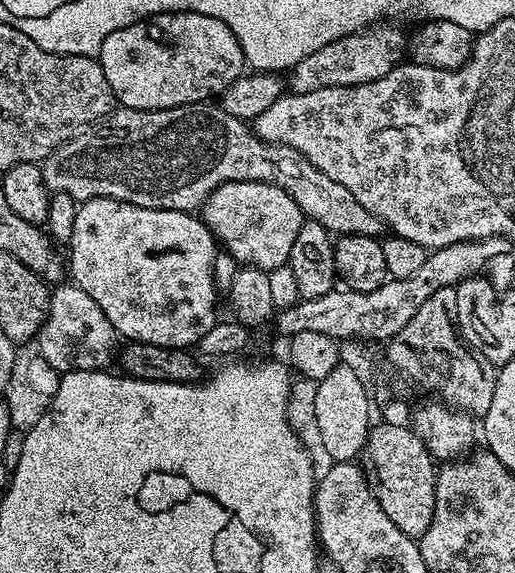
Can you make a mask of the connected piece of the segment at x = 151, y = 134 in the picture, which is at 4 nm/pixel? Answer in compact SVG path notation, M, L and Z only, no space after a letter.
M195 102L192 106L179 106L178 108L166 108L165 110L113 109L108 117L102 118L98 122L93 122L91 126L81 130L79 134L74 135L70 141L63 142L53 154L48 155L48 157L44 159L42 169L44 172L44 183L48 185L49 191L66 192L71 198L75 198L77 203L89 202L92 198L113 198L114 200L129 202L138 208L196 212L203 207L207 198L222 184L226 184L227 182L265 182L271 186L282 188L282 192L286 192L286 196L290 196L290 200L294 200L294 204L298 204L298 208L304 214L307 221L322 224L333 235L347 236L349 234L357 234L358 236L370 236L371 238L379 239L386 230L383 220L378 216L374 216L374 212L362 208L362 204L358 204L358 200L354 200L354 196L350 196L350 192L346 192L346 188L342 184L338 184L338 180L330 180L330 176L326 176L322 171L316 170L314 166L307 162L305 158L302 158L300 153L294 148L283 146L277 142L263 142L262 139L256 135L255 129L253 129L249 123L238 120L234 116L230 116L218 104Z

